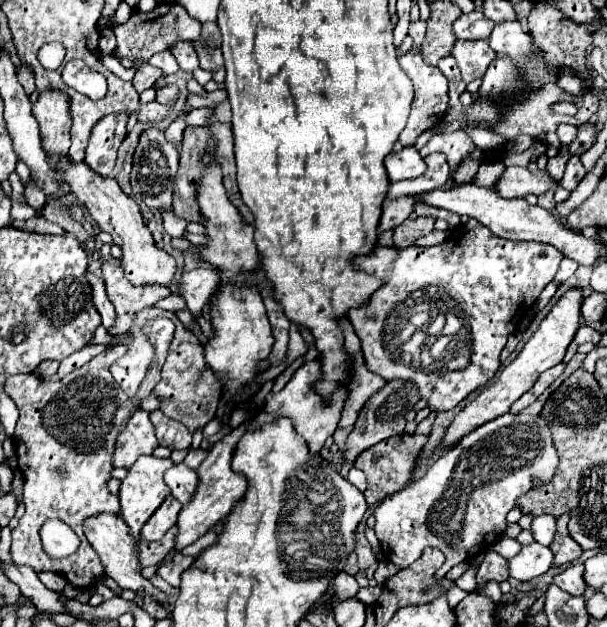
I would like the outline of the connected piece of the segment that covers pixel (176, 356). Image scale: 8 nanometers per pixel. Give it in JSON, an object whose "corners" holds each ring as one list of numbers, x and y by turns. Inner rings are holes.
{"corners":[[158,307,140,311,140,315,134,319,134,327,130,329,130,333,134,335,134,341,132,343,150,343,148,337,144,337,142,327,144,327,144,321,152,321,156,317,168,317,176,325,176,333,174,333,174,339,170,343,168,359,166,359,166,363,162,367,162,379,154,387,152,393,162,399,160,411,166,417,176,419,176,421,182,421,182,423,186,423,186,427,190,431,194,431,198,427,204,427,210,419,216,417,216,407,218,407,218,401,222,397,222,385,220,385,220,379,208,369,208,365,204,361,204,347,198,341,198,337,194,333,190,333,178,321,178,317,172,311,164,311,164,309,158,309]]}

